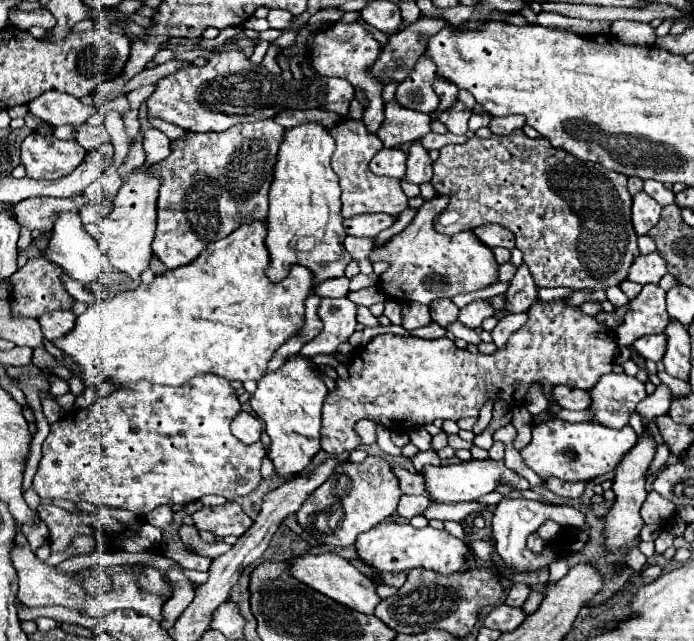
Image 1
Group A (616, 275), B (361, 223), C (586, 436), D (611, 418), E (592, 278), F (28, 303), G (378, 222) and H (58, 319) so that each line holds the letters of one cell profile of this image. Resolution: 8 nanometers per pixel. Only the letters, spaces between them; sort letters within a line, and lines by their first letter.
A E
B G
C
D
F
H

